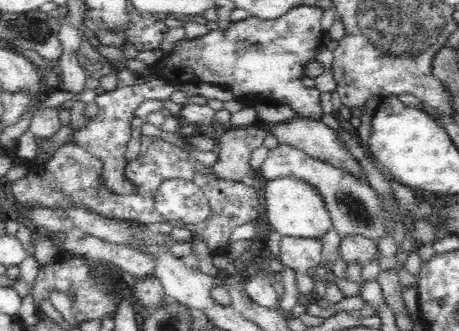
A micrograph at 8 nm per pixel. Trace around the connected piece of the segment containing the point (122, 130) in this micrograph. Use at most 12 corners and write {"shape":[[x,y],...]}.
{"shape":[[156,76],[96,94],[97,117],[69,143],[103,162],[98,185],[138,192],[124,152],[134,110],[169,100],[174,84]]}

